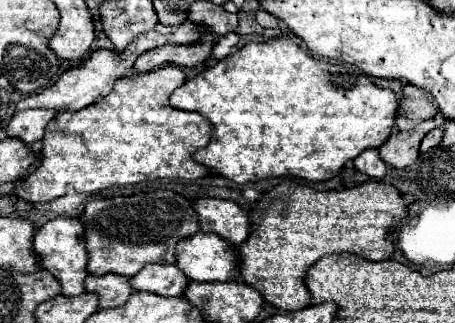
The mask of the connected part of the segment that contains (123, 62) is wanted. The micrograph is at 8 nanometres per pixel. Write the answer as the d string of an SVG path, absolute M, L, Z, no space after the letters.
M188 21L184 23L184 27L164 27L162 23L158 23L152 31L144 33L144 35L138 35L126 49L122 51L112 51L112 49L96 49L88 55L86 61L82 61L78 67L72 67L68 71L64 71L60 75L60 79L46 91L38 93L38 95L28 95L24 97L18 105L16 105L16 111L22 111L22 109L56 109L56 111L78 111L78 109L84 109L92 103L98 103L100 99L104 99L110 91L112 91L112 85L120 79L120 77L126 77L130 71L132 71L132 65L134 61L150 51L150 49L156 49L156 47L162 47L166 43L176 43L176 45L192 45L192 43L198 43L202 37L202 31L196 23Z

